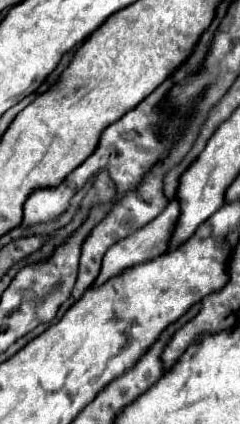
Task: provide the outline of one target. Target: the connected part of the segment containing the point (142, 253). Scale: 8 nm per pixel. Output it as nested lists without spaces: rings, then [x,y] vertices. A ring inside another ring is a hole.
[[[172,198],[170,204],[166,206],[166,210],[156,218],[152,220],[150,224],[146,224],[144,228],[140,228],[138,232],[134,232],[132,236],[128,236],[126,240],[120,240],[118,244],[114,244],[104,260],[102,260],[102,270],[100,270],[100,276],[96,278],[94,284],[104,284],[108,278],[120,274],[122,270],[130,268],[130,266],[136,266],[136,264],[142,264],[142,262],[148,262],[160,254],[164,254],[170,246],[170,240],[172,240],[172,230],[176,228],[176,220],[180,218],[180,204],[178,204],[178,198]]]

